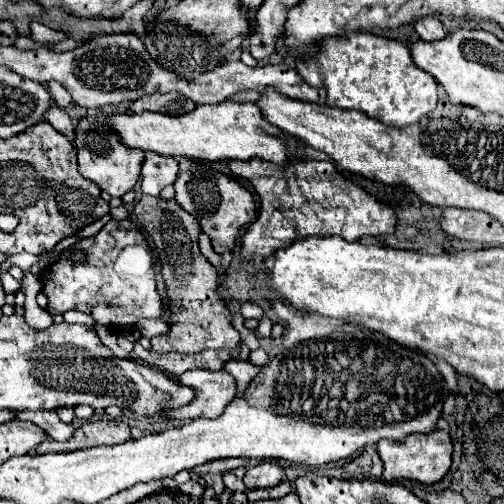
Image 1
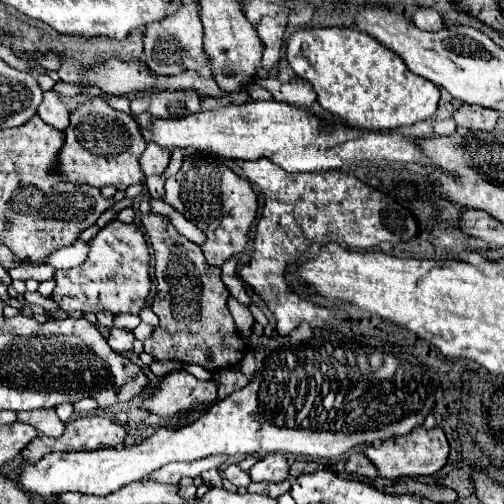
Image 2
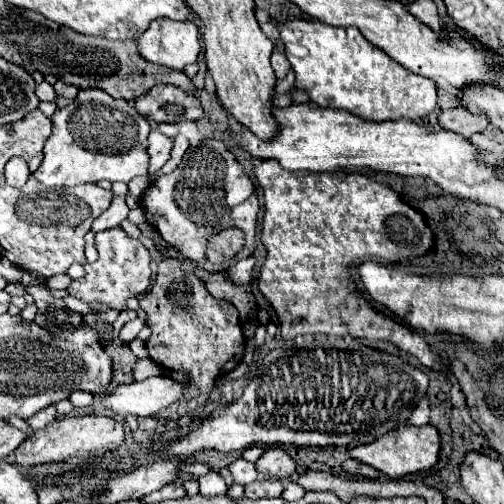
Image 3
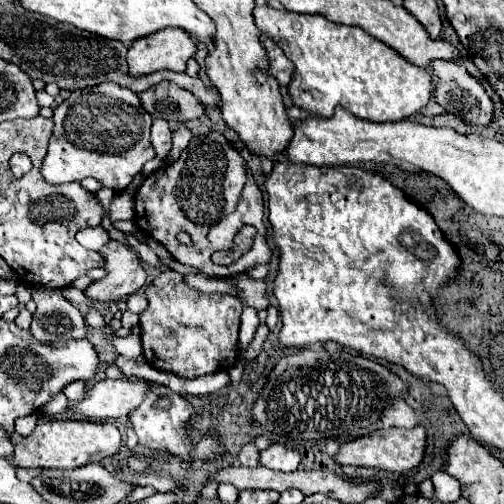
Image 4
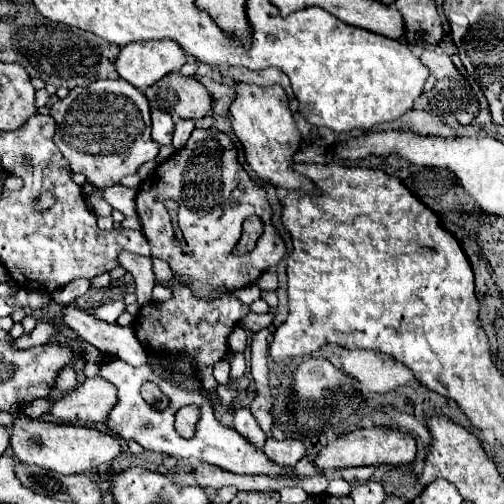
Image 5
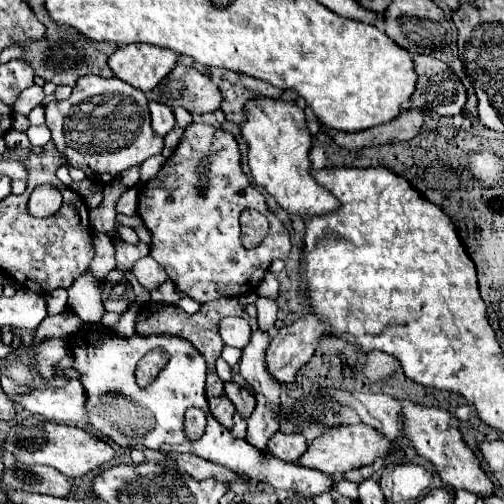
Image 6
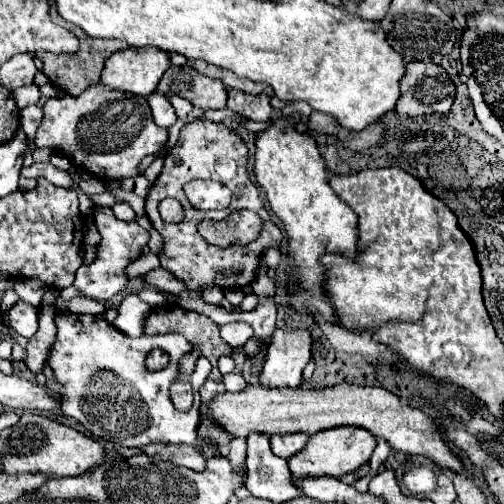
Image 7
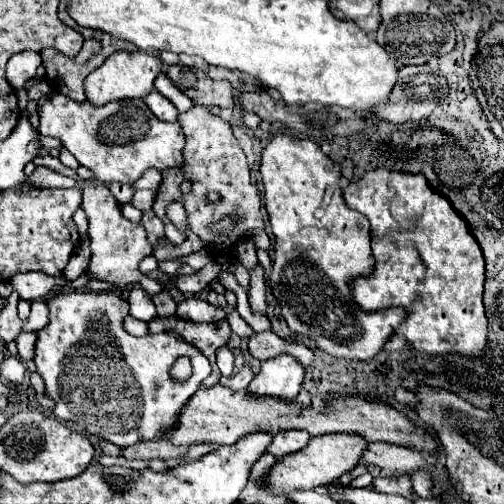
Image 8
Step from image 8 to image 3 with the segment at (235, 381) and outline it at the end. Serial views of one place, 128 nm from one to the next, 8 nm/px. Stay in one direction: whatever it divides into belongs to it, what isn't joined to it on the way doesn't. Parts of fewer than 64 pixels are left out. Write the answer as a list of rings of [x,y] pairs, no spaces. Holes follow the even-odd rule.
[[[238,458],[236,462],[232,462],[228,466],[228,470],[232,472],[234,482],[236,484],[242,484],[242,486],[246,486],[246,484],[250,484],[250,482],[254,482],[258,478],[258,472],[256,472],[254,464],[250,464],[250,462],[242,460],[242,458]]]

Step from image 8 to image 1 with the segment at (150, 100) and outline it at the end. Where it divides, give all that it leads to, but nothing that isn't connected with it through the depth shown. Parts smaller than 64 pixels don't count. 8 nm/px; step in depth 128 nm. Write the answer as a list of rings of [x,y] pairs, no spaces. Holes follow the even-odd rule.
[[[146,152],[142,164],[142,192],[150,196],[158,196],[166,186],[174,184],[178,178],[178,162],[170,156],[160,156],[154,152]]]

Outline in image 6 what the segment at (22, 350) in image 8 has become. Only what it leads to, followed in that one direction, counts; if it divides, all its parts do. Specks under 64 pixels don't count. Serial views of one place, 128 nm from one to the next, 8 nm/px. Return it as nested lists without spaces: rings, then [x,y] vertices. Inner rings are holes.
[[[56,290],[56,292],[46,294],[46,302],[48,302],[50,314],[58,314],[58,312],[66,310],[66,298],[68,298],[66,290]],[[50,338],[44,344],[38,346],[38,358],[36,358],[36,368],[42,378],[52,378],[56,372],[54,367],[56,361],[60,361],[69,354],[66,341],[60,338]]]

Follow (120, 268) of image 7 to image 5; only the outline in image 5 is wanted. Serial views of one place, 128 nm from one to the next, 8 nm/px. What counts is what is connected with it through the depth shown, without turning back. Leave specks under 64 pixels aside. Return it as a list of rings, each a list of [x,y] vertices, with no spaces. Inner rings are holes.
[[[112,300],[112,302],[106,302],[98,308],[92,310],[92,316],[108,322],[108,324],[116,324],[118,316],[124,312],[124,302],[122,300]]]

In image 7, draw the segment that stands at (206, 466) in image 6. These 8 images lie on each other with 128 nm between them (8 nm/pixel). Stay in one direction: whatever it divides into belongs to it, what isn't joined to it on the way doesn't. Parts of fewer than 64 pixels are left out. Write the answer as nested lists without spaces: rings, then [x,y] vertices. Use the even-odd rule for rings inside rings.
[[[148,444],[144,446],[144,454],[148,454],[154,460],[164,460],[176,466],[186,466],[196,472],[202,472],[206,468],[204,454],[186,444]]]

